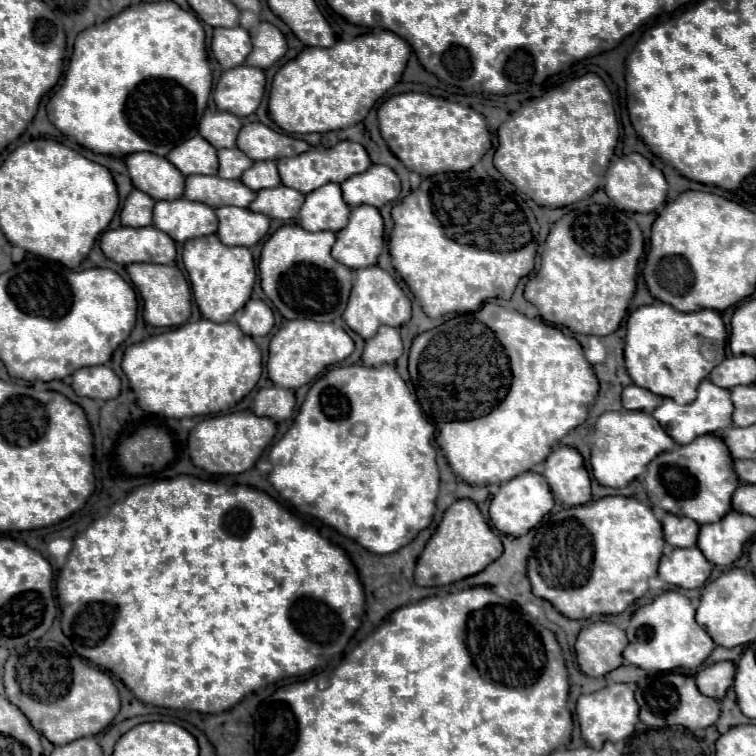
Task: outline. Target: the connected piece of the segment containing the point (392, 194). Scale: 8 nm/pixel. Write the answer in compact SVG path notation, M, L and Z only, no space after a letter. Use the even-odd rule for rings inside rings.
M372 164L368 172L352 176L340 186L344 202L352 208L360 204L382 208L384 204L396 200L400 194L400 178L390 166L384 164Z

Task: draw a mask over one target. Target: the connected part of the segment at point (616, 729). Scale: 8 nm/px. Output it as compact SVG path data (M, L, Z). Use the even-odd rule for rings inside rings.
M608 684L598 692L580 696L576 704L576 716L586 744L592 748L602 748L604 742L620 742L632 736L638 724L638 704L628 684Z

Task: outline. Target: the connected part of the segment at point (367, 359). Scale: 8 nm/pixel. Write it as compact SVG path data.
M384 326L380 332L366 342L362 354L362 366L372 368L380 364L394 364L402 356L402 340L398 328Z

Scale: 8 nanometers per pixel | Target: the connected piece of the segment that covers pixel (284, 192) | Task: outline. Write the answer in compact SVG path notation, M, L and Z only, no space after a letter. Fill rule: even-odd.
M276 186L268 190L258 190L256 200L248 206L252 212L262 212L268 218L276 220L290 220L298 216L298 210L304 202L304 194L288 188L288 186Z

